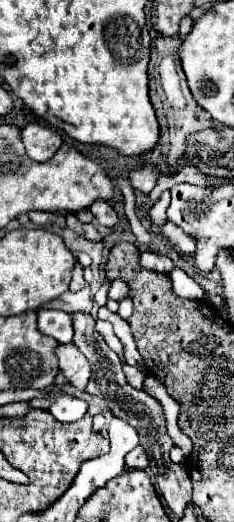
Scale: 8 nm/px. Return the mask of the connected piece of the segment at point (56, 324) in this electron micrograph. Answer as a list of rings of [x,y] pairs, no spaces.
[[[39,309],[37,327],[43,335],[49,335],[59,343],[73,343],[73,323],[71,323],[71,315],[65,311]]]

